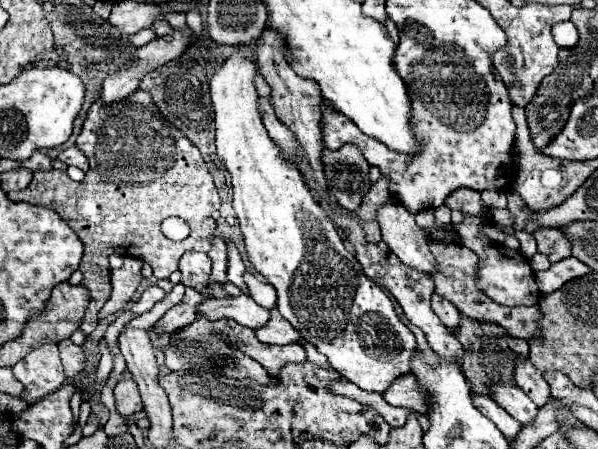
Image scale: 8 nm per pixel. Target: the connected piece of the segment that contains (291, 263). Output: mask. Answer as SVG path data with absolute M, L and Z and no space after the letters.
M237 46L225 62L215 66L209 84L215 110L217 154L231 174L233 208L245 236L249 260L257 268L257 272L275 286L277 310L295 330L299 330L301 338L309 340L317 348L317 352L325 354L329 364L345 380L357 384L363 390L383 394L397 376L411 372L409 360L417 348L415 336L401 322L393 302L381 290L381 286L365 276L361 264L357 262L353 252L347 250L333 222L325 216L321 206L311 196L297 168L285 156L281 156L277 146L267 136L259 114L259 96L255 88L257 74L259 72L255 58L247 54L243 46Z

